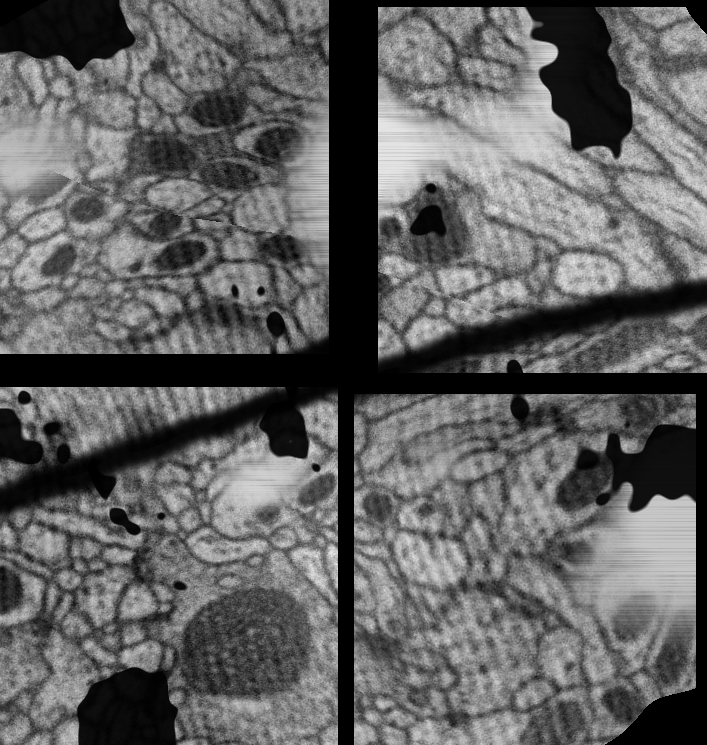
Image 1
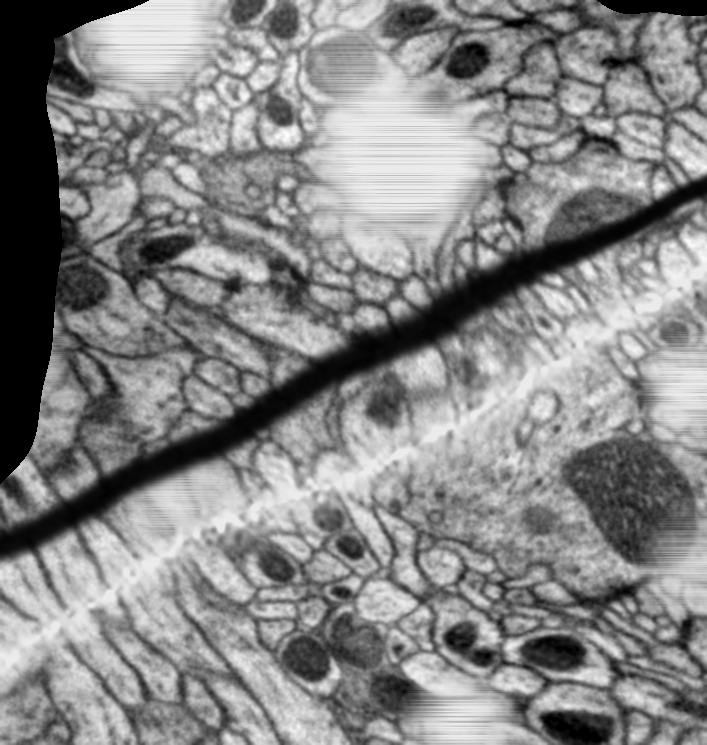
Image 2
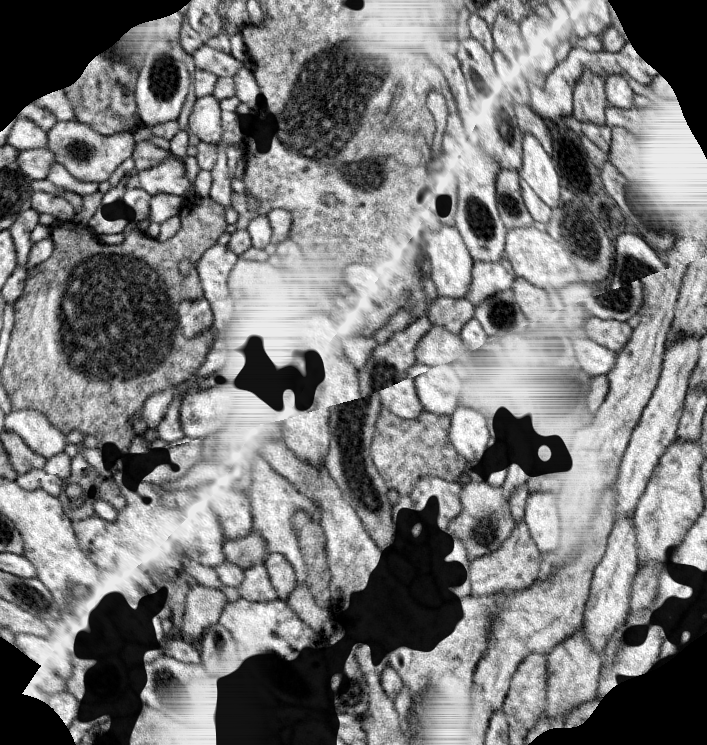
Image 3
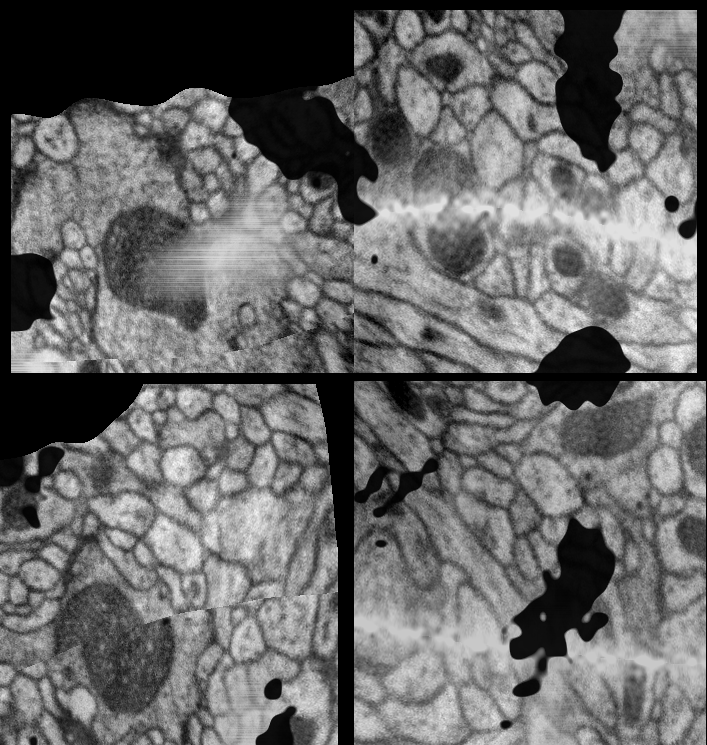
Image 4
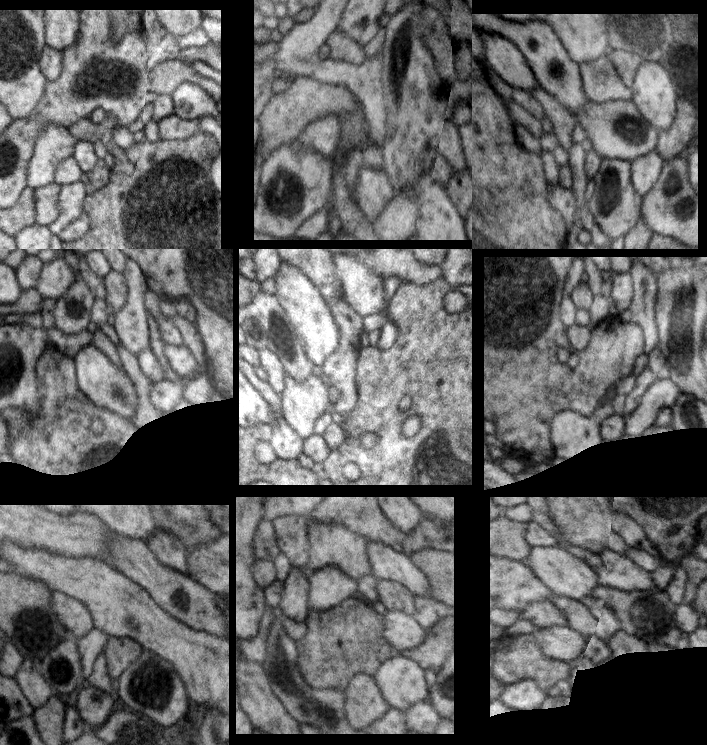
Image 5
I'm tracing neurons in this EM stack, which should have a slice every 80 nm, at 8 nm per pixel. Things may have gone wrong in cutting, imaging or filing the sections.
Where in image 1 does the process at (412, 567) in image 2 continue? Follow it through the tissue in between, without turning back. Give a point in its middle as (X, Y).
(191, 254)

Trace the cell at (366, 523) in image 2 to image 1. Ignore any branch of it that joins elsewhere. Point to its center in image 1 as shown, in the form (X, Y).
(239, 246)

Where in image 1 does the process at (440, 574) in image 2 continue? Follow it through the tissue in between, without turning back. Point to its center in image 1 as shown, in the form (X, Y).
(246, 282)

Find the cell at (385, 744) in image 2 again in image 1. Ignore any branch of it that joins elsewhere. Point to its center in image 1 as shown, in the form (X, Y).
(169, 97)

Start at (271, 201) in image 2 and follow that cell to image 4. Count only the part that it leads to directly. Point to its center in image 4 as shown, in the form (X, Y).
(640, 596)

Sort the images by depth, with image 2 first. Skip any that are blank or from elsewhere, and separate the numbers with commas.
2, 4, 5, 3, 1

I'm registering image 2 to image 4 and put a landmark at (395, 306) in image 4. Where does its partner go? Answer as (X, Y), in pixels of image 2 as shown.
(261, 720)

